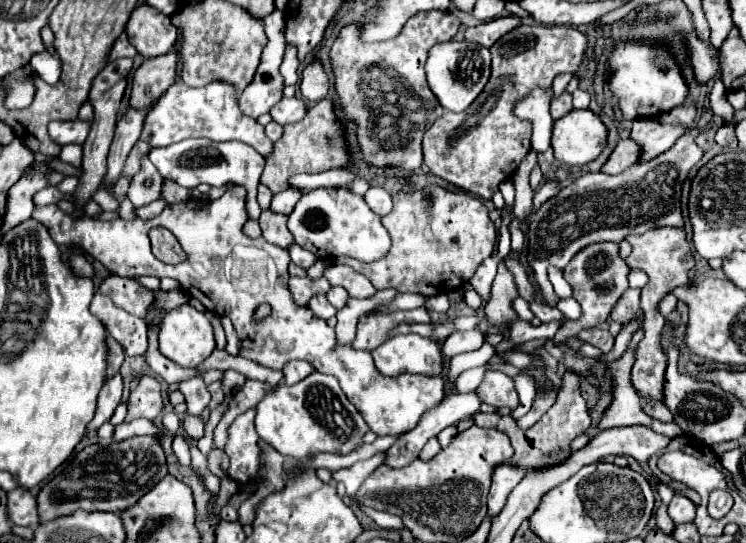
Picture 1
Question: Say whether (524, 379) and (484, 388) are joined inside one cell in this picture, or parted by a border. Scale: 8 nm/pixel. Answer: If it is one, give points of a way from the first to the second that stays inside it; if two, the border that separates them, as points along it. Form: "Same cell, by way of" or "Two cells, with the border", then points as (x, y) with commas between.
Two cells, with the border (512, 379), (513, 383), (515, 384), (515, 389), (517, 390), (519, 396), (519, 406), (513, 411)

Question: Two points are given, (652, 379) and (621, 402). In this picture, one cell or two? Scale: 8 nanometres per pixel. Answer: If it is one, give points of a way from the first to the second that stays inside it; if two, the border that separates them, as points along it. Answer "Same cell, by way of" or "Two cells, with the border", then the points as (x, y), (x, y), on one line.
Two cells, with the border (640, 396), (631, 383), (631, 369), (635, 360), (634, 350), (639, 339), (643, 338), (642, 326)

